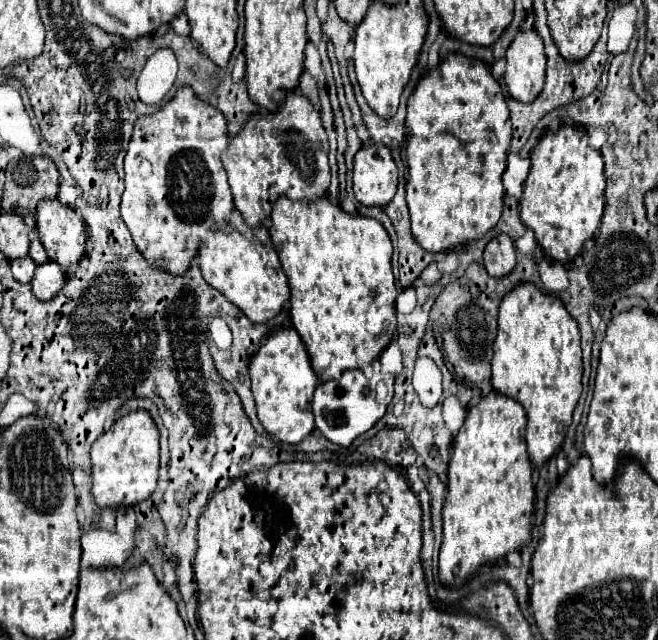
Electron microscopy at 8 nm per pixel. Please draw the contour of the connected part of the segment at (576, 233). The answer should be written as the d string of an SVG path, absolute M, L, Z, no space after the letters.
M560 125L538 141L530 153L530 163L520 199L520 219L534 231L548 259L568 263L600 227L606 187L602 155L588 143L588 131L584 127Z

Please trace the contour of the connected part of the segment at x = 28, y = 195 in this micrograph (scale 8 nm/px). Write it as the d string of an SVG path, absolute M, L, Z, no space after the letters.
M18 157L12 159L6 167L6 185L4 185L4 195L2 195L2 211L4 213L16 213L22 219L34 217L36 207L40 201L52 201L58 197L58 187L60 187L60 173L56 165L50 161L50 157Z

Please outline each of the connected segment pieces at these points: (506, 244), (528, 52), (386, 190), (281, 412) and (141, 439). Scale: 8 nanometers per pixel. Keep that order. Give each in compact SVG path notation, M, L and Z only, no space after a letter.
M500 233L484 249L484 267L488 275L504 277L514 269L514 265L516 265L514 241L508 235Z
M520 29L506 51L504 83L510 97L530 103L544 85L546 53L542 37L536 29Z
M382 143L362 147L354 157L354 195L362 205L384 207L398 187L396 163Z
M296 329L274 331L250 357L248 373L262 427L282 443L296 445L302 439L306 439L314 431L312 393L318 385L318 377L312 371L308 351L302 339L298 337Z
M132 411L104 431L92 445L92 497L98 507L128 507L148 499L156 489L160 465L160 431L148 411Z

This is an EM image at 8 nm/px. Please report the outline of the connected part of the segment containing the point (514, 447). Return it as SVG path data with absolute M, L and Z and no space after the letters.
M490 391L478 405L470 407L466 421L454 437L454 453L448 463L448 489L442 507L444 539L440 547L440 579L446 585L462 585L484 563L504 559L510 551L518 551L530 541L530 517L534 513L532 463L524 441L526 411L522 405L498 391Z

